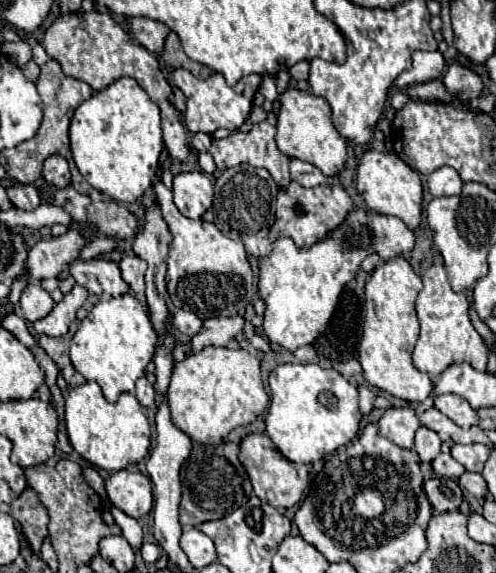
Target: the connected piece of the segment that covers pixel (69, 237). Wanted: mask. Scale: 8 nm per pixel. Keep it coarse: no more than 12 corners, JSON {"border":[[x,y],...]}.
{"border":[[78,229],[42,239],[28,249],[26,273],[34,281],[58,277],[78,259]]}

